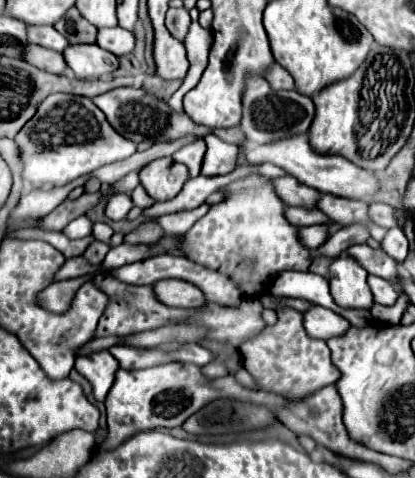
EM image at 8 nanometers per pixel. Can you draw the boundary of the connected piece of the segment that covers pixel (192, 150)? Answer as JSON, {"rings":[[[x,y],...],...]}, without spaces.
{"rings":[[[197,139],[185,147],[181,147],[179,151],[173,153],[173,159],[187,165],[189,169],[189,177],[197,177],[201,171],[201,163],[203,163],[203,155],[205,155],[205,141]]]}

